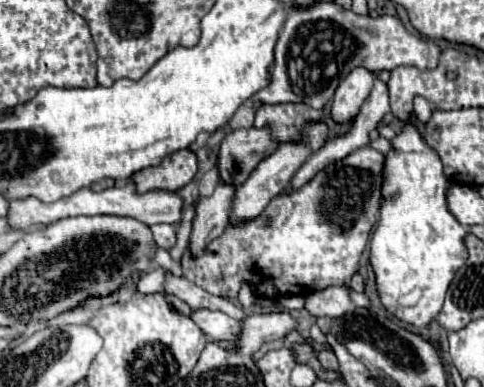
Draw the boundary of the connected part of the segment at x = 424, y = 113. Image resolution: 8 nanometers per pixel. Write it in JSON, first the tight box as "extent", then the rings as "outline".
{"extent":[413,96,431,124],"outline":[[[417,96],[417,98],[415,98],[415,102],[413,102],[413,110],[415,110],[419,122],[423,122],[423,124],[431,118],[431,104],[429,104],[423,96]]]}

